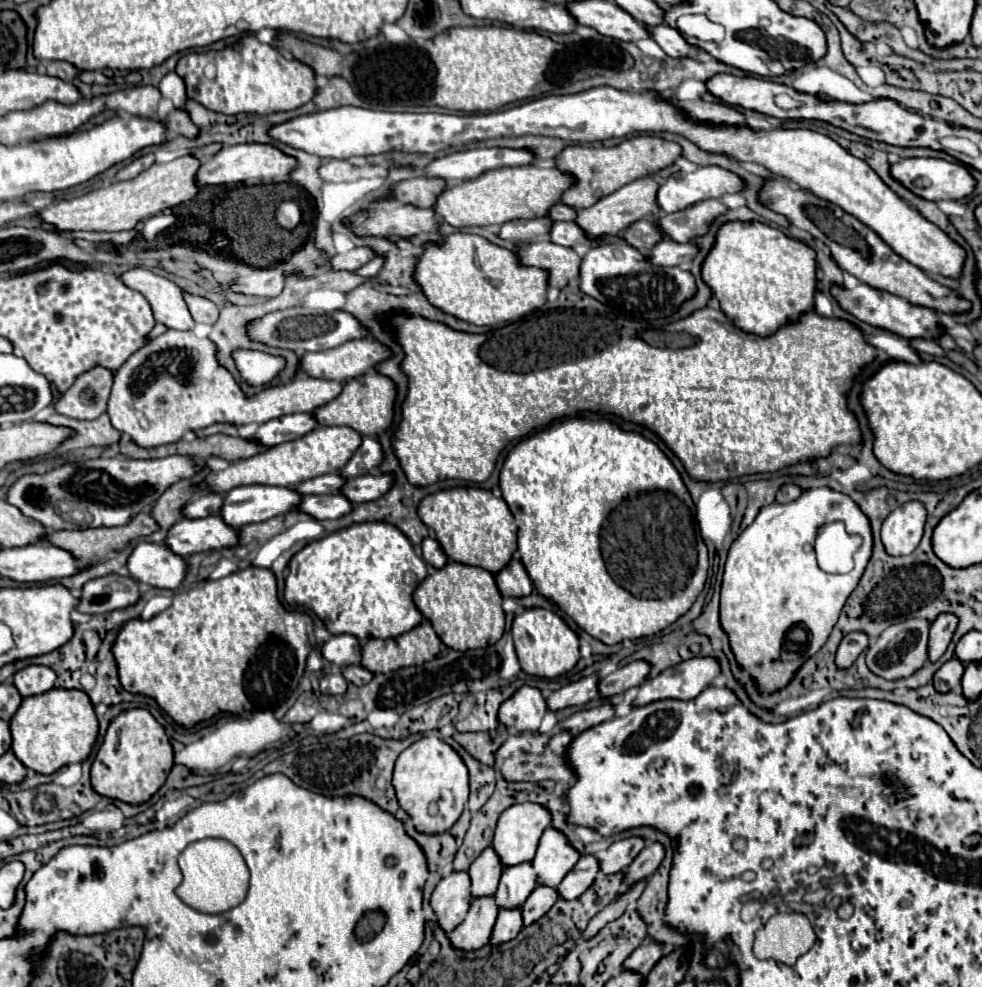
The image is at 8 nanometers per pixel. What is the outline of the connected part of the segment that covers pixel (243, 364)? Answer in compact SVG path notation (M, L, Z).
M234 349L232 359L240 377L250 387L266 387L270 385L280 371L286 367L286 359L280 355L270 355L254 349Z

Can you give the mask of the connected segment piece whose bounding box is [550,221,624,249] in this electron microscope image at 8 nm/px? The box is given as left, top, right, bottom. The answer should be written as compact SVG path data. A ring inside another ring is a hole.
M554 223L552 231L550 231L550 239L558 245L564 245L564 247L594 247L594 245L604 245L604 243L612 243L612 241L624 241L620 235L602 235L598 239L590 239L582 227L578 223Z

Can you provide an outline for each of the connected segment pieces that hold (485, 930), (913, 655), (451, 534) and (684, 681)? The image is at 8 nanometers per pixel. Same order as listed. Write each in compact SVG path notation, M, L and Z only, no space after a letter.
M492 897L474 899L466 919L448 935L450 945L462 951L476 951L490 941L492 927L498 917L498 907Z
M908 619L888 627L878 639L874 639L866 651L868 669L882 679L910 677L928 661L928 631L930 623L924 619Z
M456 487L428 495L420 501L418 515L422 523L434 529L438 543L448 559L464 565L476 565L498 573L516 553L518 527L502 497L478 487Z
M712 657L688 659L688 663L680 663L662 671L658 677L640 685L636 699L632 701L634 707L648 705L660 699L682 699L690 701L702 693L716 677L720 675L720 665Z

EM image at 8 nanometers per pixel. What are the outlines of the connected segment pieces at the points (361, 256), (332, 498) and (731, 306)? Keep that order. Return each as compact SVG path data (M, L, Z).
M354 247L348 253L342 255L334 255L332 257L332 267L334 269L348 269L348 271L356 271L362 265L366 265L368 261L372 261L376 257L376 253L370 247Z
M306 495L298 507L314 519L340 519L352 511L352 501L344 495Z
M732 221L720 227L716 245L702 265L702 279L714 291L720 307L736 327L768 337L814 307L816 253L806 243L786 237L780 229L752 221Z

